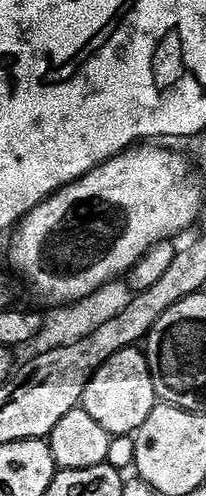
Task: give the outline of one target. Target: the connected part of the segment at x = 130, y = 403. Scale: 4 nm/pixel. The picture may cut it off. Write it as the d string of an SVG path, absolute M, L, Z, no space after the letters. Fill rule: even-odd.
M134 346L119 350L103 367L90 375L80 407L85 408L87 414L91 414L91 418L95 418L95 422L109 432L110 437L117 438L132 437L143 426L143 422L147 422L151 410L158 403L149 359L140 347Z

